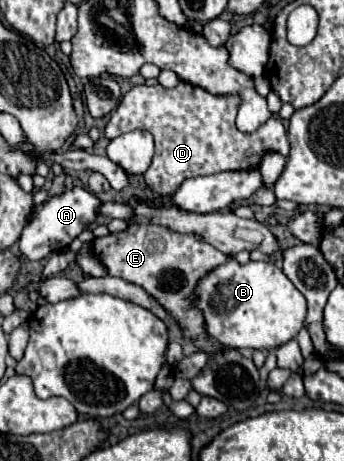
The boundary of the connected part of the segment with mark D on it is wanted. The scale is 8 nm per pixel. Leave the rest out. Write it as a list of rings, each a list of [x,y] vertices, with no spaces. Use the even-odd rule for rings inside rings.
[[[181,81],[177,87],[173,89],[165,89],[161,85],[135,85],[131,91],[127,91],[127,95],[121,99],[119,107],[115,113],[111,113],[107,127],[105,127],[105,135],[107,139],[119,137],[127,131],[133,129],[145,129],[155,137],[155,155],[153,155],[153,163],[145,173],[145,181],[147,185],[159,193],[159,195],[173,195],[181,183],[189,177],[199,177],[199,175],[213,175],[219,171],[243,171],[243,169],[255,169],[259,167],[263,155],[267,151],[277,151],[281,155],[289,155],[289,139],[287,139],[287,131],[281,123],[279,117],[271,117],[265,125],[261,125],[255,133],[241,133],[235,127],[235,115],[239,109],[239,97],[237,95],[211,95],[205,93],[205,89],[189,85],[185,81]]]

